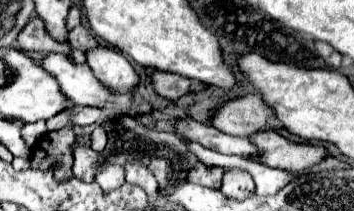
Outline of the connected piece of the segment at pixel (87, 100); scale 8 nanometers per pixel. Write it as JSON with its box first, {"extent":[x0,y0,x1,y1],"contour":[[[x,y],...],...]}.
{"extent":[40,52,132,110],"contour":[[[54,52],[46,54],[40,64],[58,80],[62,94],[66,94],[72,104],[116,110],[128,110],[132,106],[132,96],[112,96],[86,64],[76,64],[72,58]]]}

